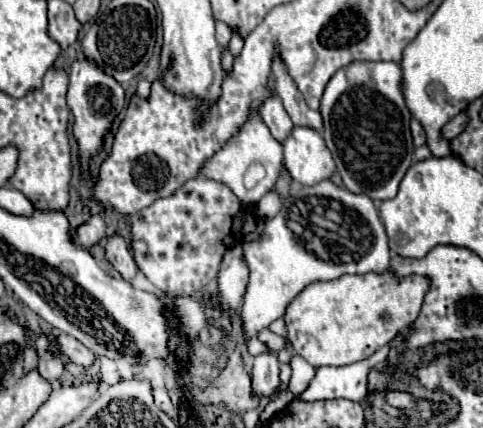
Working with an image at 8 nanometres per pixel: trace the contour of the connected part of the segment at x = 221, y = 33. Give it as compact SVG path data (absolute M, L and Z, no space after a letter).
M222 21L216 23L216 39L218 39L218 43L220 43L222 49L226 49L228 43L230 43L230 39L232 39L232 31Z

